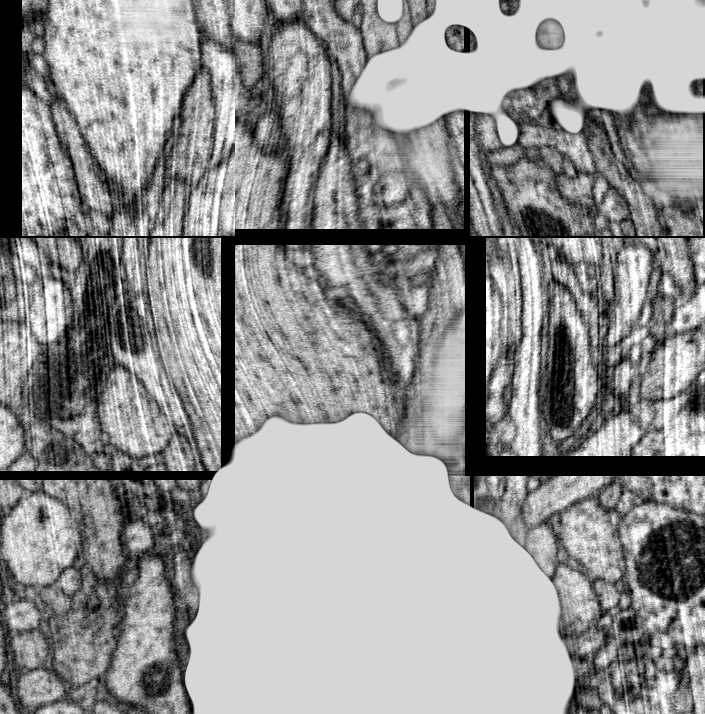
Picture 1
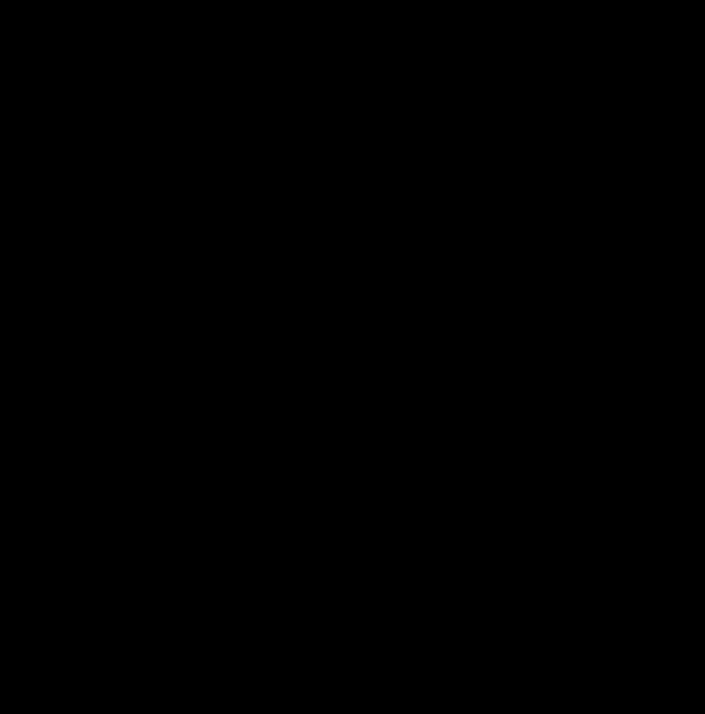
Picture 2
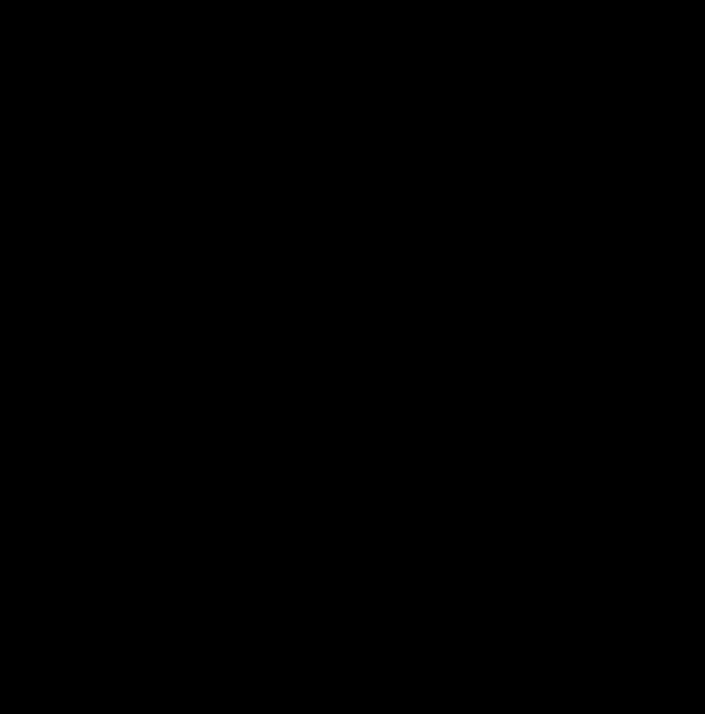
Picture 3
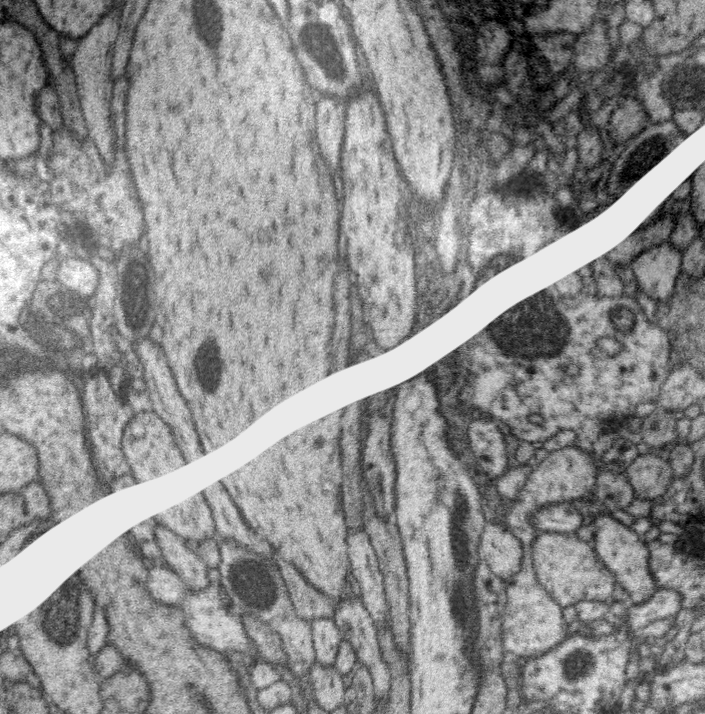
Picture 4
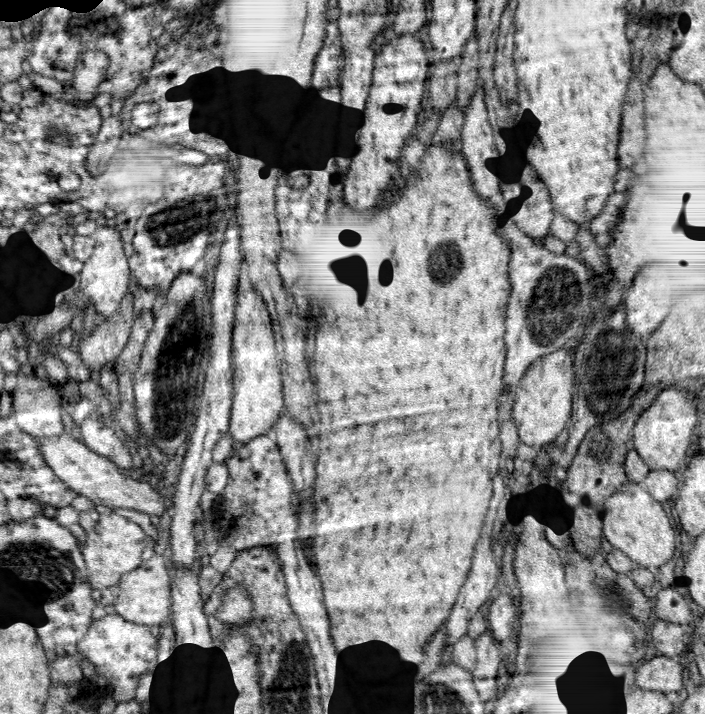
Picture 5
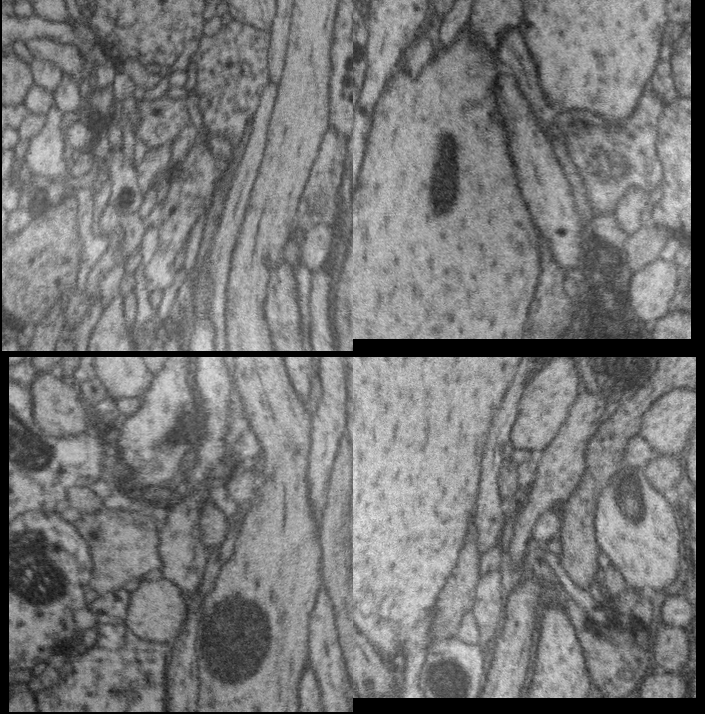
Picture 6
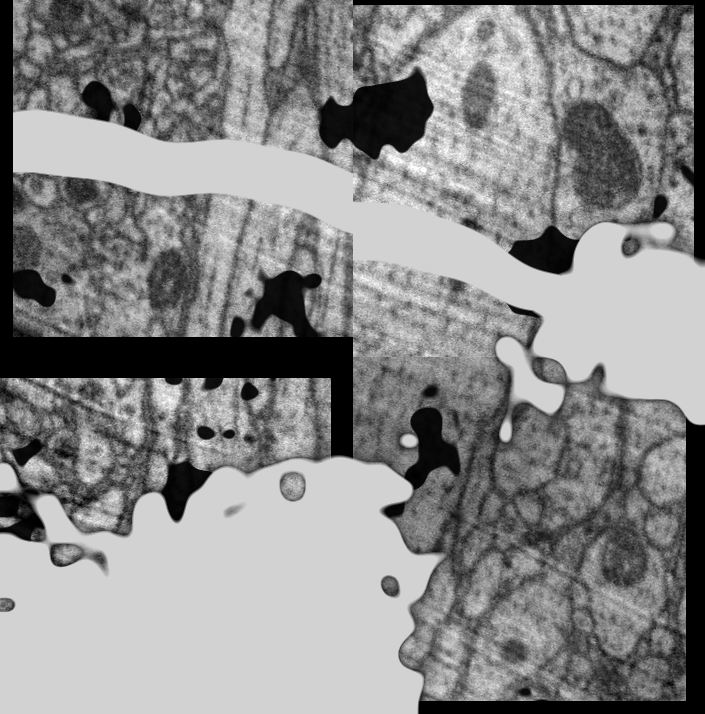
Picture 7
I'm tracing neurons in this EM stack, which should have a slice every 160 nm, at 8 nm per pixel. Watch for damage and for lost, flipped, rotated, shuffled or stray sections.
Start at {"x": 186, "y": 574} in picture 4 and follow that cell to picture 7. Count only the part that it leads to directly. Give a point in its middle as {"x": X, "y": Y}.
{"x": 484, "y": 581}

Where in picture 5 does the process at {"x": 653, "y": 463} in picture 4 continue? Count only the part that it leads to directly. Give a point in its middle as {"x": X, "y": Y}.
{"x": 34, "y": 405}

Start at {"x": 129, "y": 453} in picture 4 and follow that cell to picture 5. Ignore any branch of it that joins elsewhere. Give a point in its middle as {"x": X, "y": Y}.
{"x": 541, "y": 406}

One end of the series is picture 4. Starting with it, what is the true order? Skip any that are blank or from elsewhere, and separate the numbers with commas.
4, 7, 6, 1, 5

